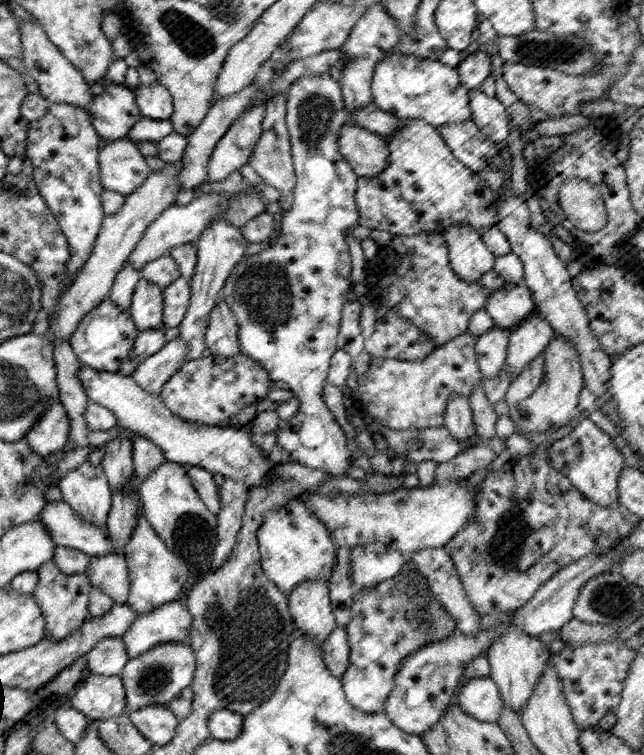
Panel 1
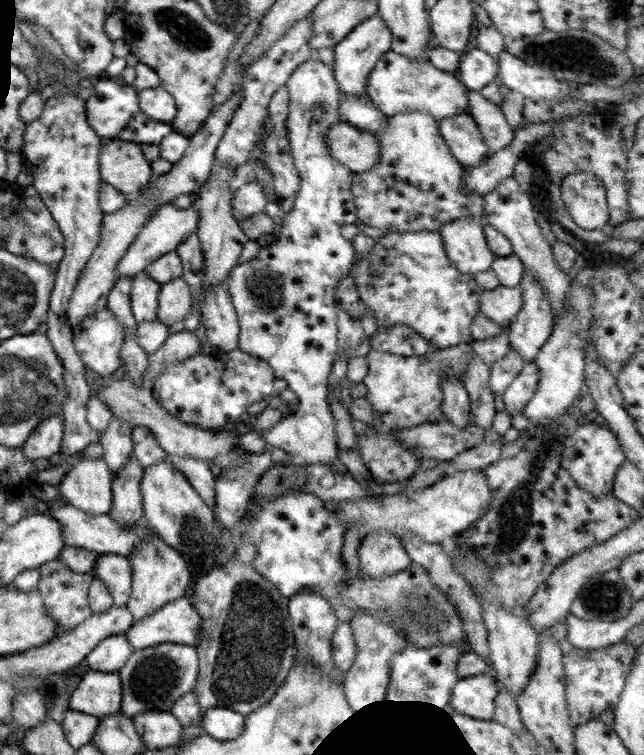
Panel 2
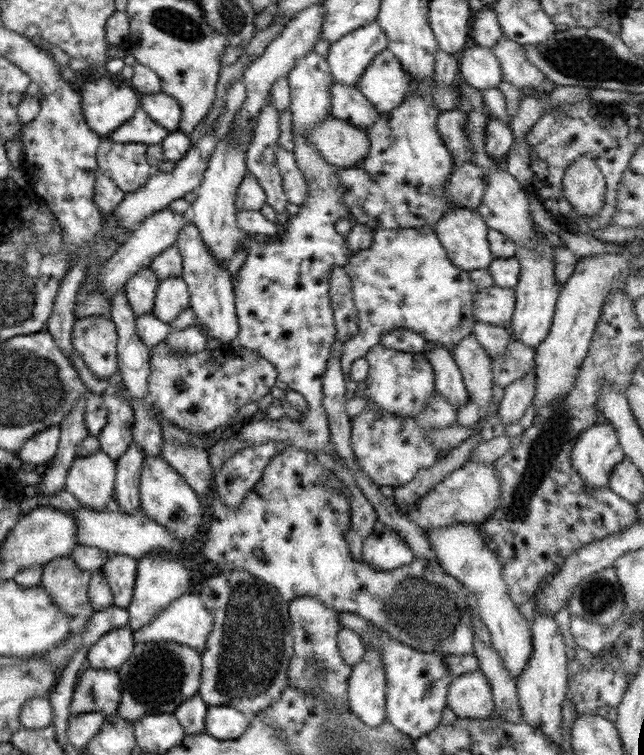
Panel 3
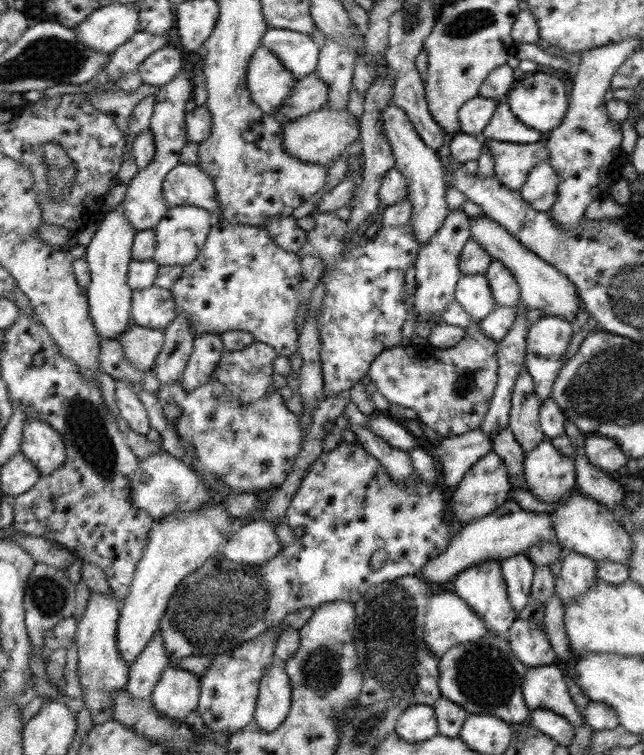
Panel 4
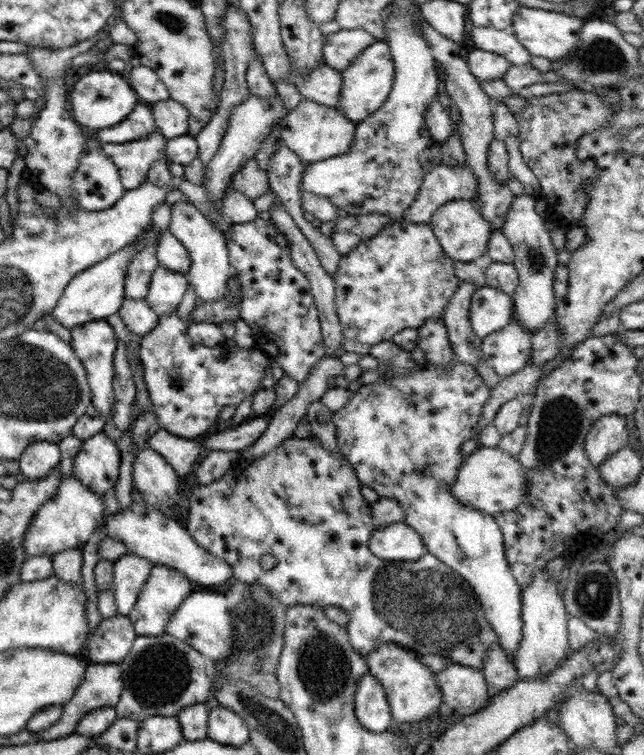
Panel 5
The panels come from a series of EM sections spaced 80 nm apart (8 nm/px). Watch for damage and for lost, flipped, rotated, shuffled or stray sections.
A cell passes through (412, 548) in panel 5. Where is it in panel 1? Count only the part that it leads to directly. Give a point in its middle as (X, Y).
(371, 564)

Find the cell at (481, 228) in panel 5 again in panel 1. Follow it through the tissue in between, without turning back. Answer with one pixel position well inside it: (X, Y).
(470, 258)

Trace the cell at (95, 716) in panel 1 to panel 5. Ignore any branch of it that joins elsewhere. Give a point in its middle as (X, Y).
(102, 685)

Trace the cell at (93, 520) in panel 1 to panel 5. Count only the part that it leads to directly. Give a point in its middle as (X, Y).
(96, 467)

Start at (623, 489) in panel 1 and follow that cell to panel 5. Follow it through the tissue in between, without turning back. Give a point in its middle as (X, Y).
(621, 470)

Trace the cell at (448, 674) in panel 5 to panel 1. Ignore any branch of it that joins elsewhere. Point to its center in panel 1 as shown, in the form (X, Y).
(480, 698)

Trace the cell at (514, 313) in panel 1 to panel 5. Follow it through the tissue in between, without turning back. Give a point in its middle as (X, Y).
(490, 310)

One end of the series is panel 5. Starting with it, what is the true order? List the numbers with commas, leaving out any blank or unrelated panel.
5, 4, 3, 2, 1

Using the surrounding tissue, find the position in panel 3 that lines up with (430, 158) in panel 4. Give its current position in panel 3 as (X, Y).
(213, 158)

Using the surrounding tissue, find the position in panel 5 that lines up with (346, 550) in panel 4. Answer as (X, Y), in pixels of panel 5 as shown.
(297, 550)

